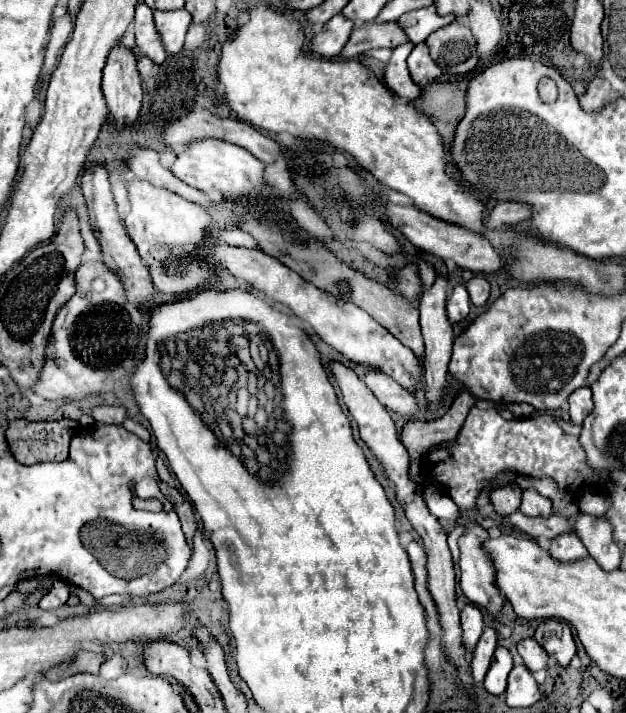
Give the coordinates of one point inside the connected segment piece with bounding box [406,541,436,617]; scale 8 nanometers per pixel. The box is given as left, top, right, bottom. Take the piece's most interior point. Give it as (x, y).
(417, 556)

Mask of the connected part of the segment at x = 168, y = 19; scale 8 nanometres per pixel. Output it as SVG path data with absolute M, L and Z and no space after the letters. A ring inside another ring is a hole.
M186 9L176 11L154 11L154 23L156 31L160 33L160 39L164 43L166 53L180 53L184 47L184 35L190 25L190 13Z

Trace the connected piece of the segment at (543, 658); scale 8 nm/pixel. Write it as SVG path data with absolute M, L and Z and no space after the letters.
M524 639L518 643L518 653L524 659L524 665L534 673L538 669L546 667L548 653L534 641L534 639Z

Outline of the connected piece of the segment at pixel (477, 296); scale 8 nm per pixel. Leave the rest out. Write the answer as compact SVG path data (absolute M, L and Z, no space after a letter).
M472 277L472 279L468 281L466 289L468 289L470 301L472 301L474 305L478 305L478 307L484 305L484 303L488 301L488 297L490 297L490 283L488 283L484 277Z

